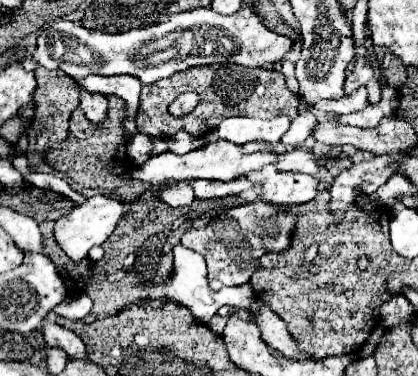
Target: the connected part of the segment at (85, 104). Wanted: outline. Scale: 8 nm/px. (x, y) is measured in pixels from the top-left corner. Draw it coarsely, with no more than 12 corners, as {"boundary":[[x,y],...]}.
{"boundary":[[80,89],[80,109],[92,125],[106,121],[106,95]]}

